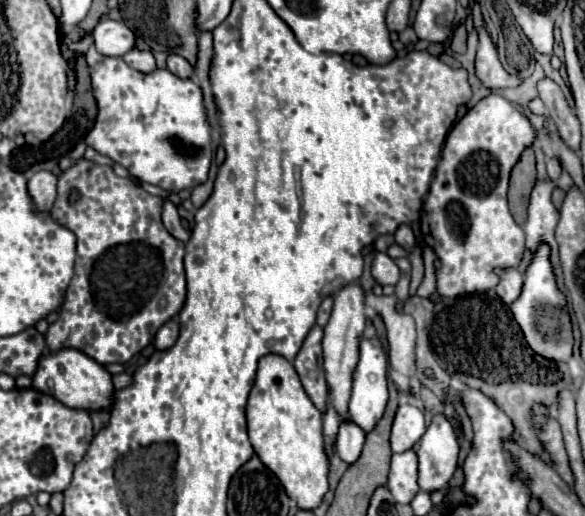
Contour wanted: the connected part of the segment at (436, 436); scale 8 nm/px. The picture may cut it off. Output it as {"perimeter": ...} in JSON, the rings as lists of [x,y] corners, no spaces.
{"perimeter":[[[444,412],[434,414],[416,452],[420,462],[418,482],[424,492],[444,490],[448,486],[448,480],[458,466],[458,452],[458,438],[450,420],[444,416]]]}

